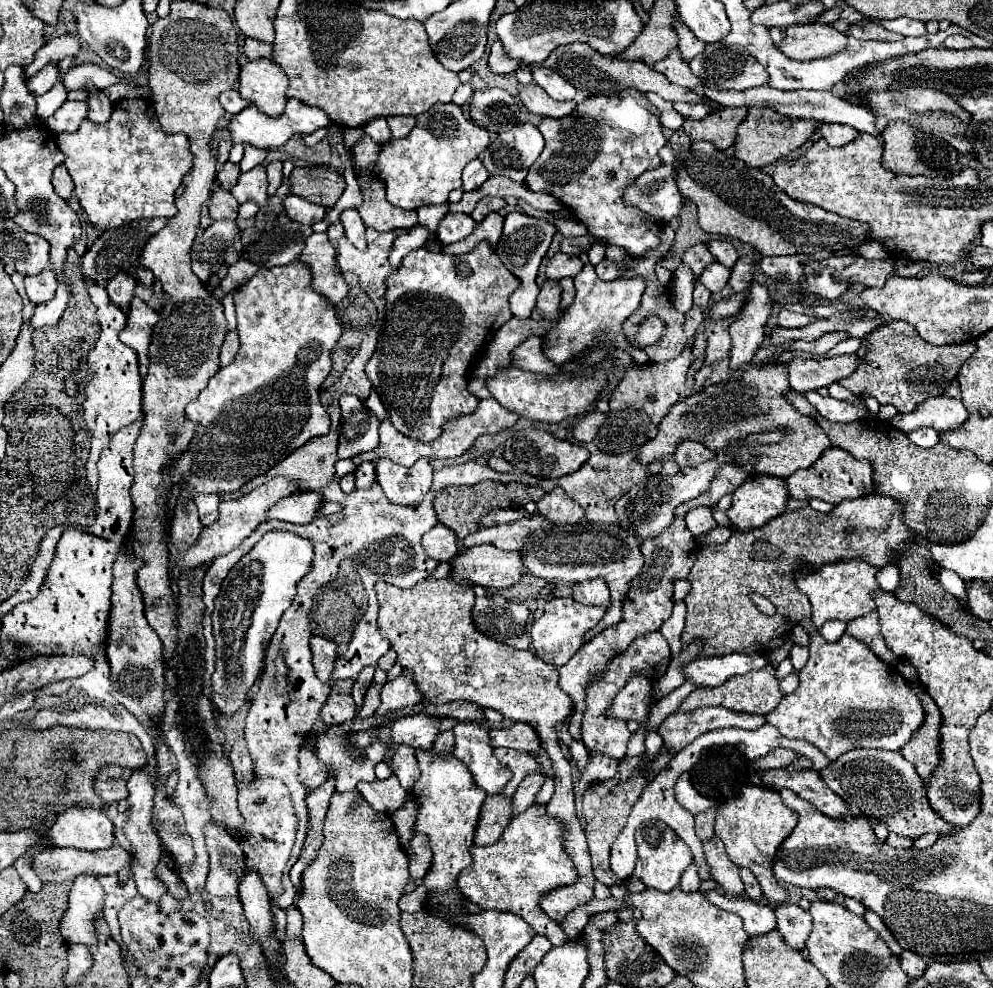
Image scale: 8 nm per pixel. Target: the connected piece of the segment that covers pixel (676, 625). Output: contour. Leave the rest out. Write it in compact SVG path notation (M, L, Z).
M675 602L675 608L673 608L671 618L665 622L665 626L661 626L661 632L663 632L663 636L667 638L667 642L671 646L673 658L677 658L677 654L681 654L679 636L683 632L683 624L685 624L685 612L687 612L685 602Z

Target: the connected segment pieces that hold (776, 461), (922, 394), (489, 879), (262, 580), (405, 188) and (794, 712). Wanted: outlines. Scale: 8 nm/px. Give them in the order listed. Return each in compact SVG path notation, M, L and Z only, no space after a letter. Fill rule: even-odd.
M769 362L761 370L757 366L747 366L745 372L733 376L729 382L719 386L705 386L705 390L691 394L683 402L677 402L669 408L669 414L661 420L657 436L643 446L639 446L637 458L643 464L663 462L667 454L675 454L677 446L683 440L703 442L707 448L721 452L729 442L743 440L753 432L775 430L777 426L785 426L789 432L779 444L763 444L763 446L745 446L735 454L735 462L749 462L753 454L757 454L759 474L773 474L779 478L791 476L795 470L803 466L811 466L825 448L831 446L823 428L809 416L799 414L787 400L785 392L789 390L789 382L785 378L785 366Z
M889 320L869 334L867 356L861 360L855 374L839 380L839 384L863 400L873 396L879 404L893 404L899 412L913 412L919 402L941 396L973 352L975 346L971 342L933 346L925 342L907 322Z
M533 804L525 812L515 814L499 842L483 848L471 848L473 864L461 870L457 878L459 890L465 898L469 898L469 902L483 910L503 910L521 916L537 930L537 934L547 936L553 946L563 946L567 942L565 932L539 906L539 900L545 898L545 894L555 888L569 886L579 878L577 868L565 850L561 828L563 822L549 816L545 804Z
M267 532L241 562L227 574L219 596L215 598L215 610L213 610L213 636L215 636L215 672L211 676L211 702L223 716L233 716L247 700L253 684L263 672L265 662L265 646L269 644L271 636L277 630L281 614L291 606L291 600L295 596L297 582L309 572L313 560L313 546L309 540L299 538L291 532Z
M435 104L417 116L415 128L399 140L389 140L373 172L355 172L365 182L379 180L387 190L387 200L403 210L417 210L427 204L443 204L451 190L461 188L463 168L489 146L489 132L463 116L457 104Z
M811 620L801 622L801 626L809 628L811 632L811 644L809 644L811 656L805 668L799 672L797 690L789 696L783 696L777 708L765 716L767 722L777 726L783 736L803 738L815 744L831 760L837 760L841 754L855 748L899 750L911 738L911 734L921 726L921 720L925 718L923 706L919 698L913 694L913 690L909 688L909 682L903 680L895 668L885 666L873 652L869 652L869 648L861 640L855 640L853 636L845 634L837 642L827 642L811 624Z

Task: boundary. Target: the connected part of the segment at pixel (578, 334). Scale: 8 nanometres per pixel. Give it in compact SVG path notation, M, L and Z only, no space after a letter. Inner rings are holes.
M587 262L583 266L581 274L575 276L575 288L577 288L577 296L575 296L573 304L563 312L563 318L559 320L559 324L553 326L547 334L547 348L543 350L545 356L549 360L553 360L555 364L561 364L561 362L577 356L585 348L593 346L597 340L597 330L607 330L606 332L609 333L607 338L611 344L628 352L637 364L648 363L647 354L643 350L629 345L622 330L623 322L637 310L637 306L641 302L641 294L645 290L645 278L633 276L633 278L605 282L605 280L597 278L593 264Z

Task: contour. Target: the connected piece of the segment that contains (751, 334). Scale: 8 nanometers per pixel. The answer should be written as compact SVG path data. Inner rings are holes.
M753 280L751 284L751 298L747 300L745 308L735 316L735 322L729 326L733 348L731 348L731 362L729 370L741 370L743 366L751 364L757 348L763 344L765 338L765 324L771 314L771 298L767 288Z

